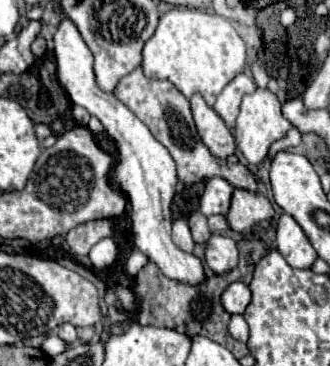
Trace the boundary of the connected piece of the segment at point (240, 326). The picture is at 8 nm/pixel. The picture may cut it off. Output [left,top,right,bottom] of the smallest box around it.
[229,315,249,341]

